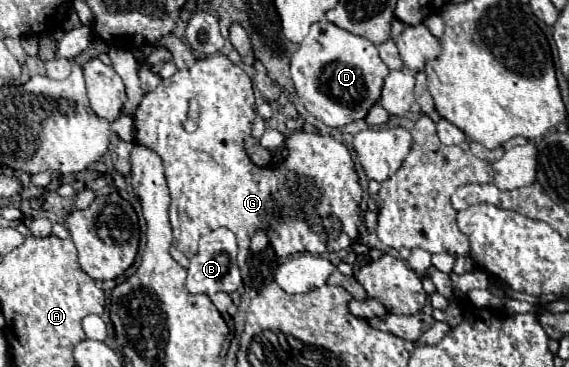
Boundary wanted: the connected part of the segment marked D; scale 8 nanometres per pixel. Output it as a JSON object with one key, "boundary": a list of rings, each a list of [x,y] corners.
{"boundary":[[[317,21],[291,57],[291,77],[305,109],[329,127],[343,127],[351,121],[365,119],[369,109],[379,101],[383,81],[389,75],[377,47],[329,21]]]}

